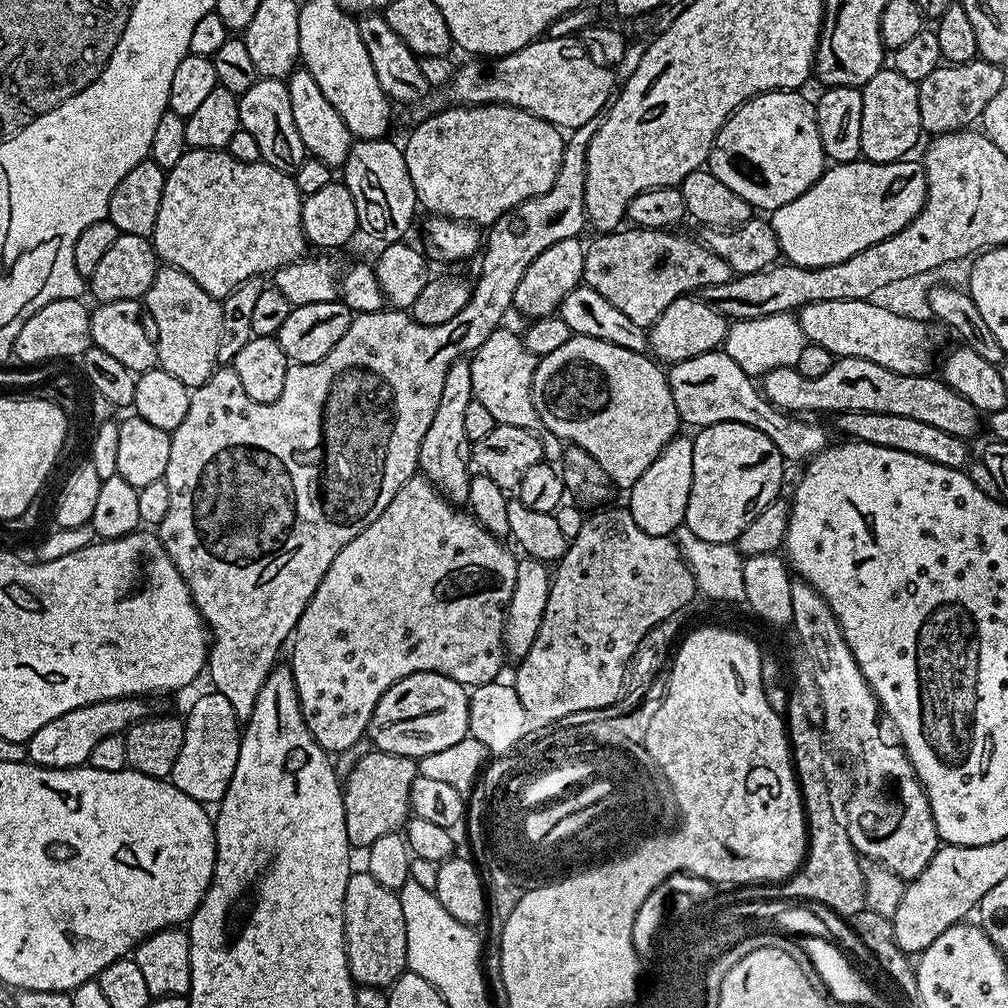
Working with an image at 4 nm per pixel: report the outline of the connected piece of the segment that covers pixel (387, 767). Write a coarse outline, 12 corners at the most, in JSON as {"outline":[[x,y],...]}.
{"outline":[[371,750],[343,777],[346,834],[366,850],[410,819],[411,756]]}

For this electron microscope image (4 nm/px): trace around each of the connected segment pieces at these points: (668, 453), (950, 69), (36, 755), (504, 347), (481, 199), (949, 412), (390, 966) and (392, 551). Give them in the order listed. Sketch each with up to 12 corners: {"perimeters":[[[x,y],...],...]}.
{"perimeters":[[[677,434],[627,489],[646,534],[684,523],[692,440]],[[988,60],[948,64],[918,82],[929,137],[983,117],[1006,86]],[[140,698],[94,702],[26,741],[43,768],[87,765],[102,738],[149,715]],[[501,326],[469,363],[473,399],[496,424],[536,432],[538,358]],[[509,104],[403,141],[425,213],[490,226],[554,186],[566,136]],[[841,356],[762,376],[774,407],[903,414],[972,438],[982,413],[935,375]],[[353,871],[344,949],[353,981],[387,989],[408,968],[393,889]],[[419,474],[290,640],[329,754],[402,678],[490,683],[517,557]]]}

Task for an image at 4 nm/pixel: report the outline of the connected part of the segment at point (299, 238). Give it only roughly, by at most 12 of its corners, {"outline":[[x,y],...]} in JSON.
{"outline":[[189,148],[152,248],[223,298],[305,255],[296,181]]}

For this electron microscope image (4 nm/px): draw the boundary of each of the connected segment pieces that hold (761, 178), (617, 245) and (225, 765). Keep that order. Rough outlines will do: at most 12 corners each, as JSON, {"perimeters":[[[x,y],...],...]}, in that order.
{"perimeters":[[[762,92],[733,112],[707,167],[753,209],[823,174],[813,101]],[[628,226],[584,250],[583,283],[647,330],[734,279],[707,243]],[[214,690],[183,721],[171,782],[219,805],[238,766],[241,721]]]}

